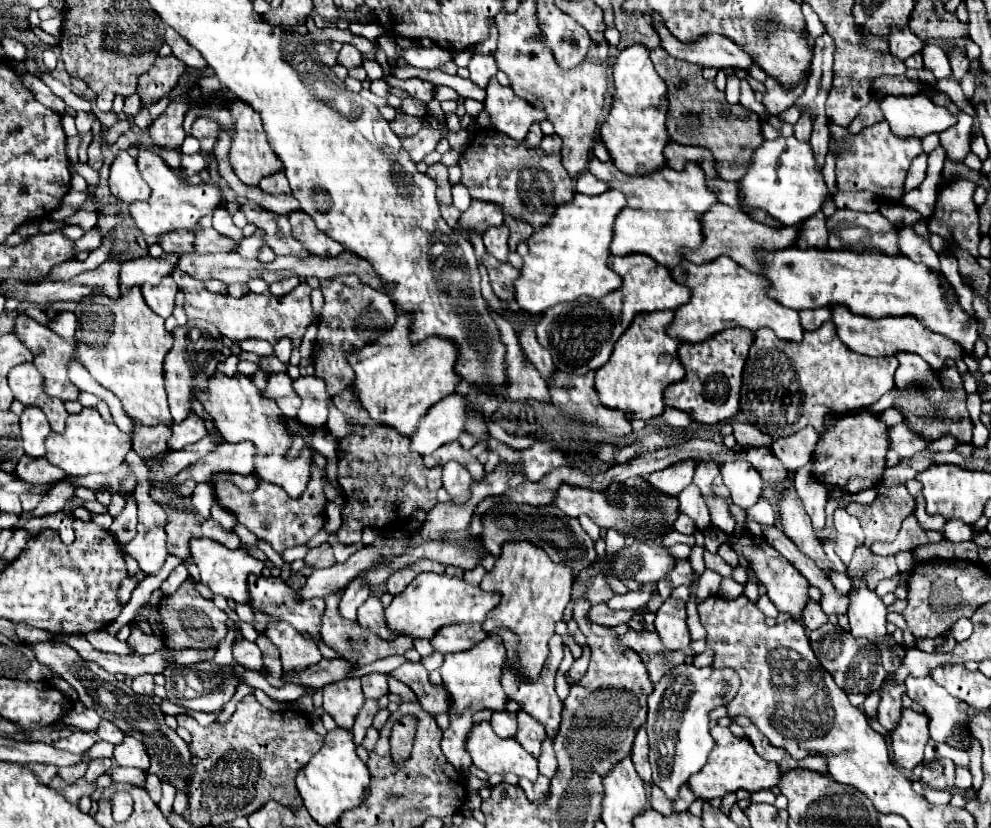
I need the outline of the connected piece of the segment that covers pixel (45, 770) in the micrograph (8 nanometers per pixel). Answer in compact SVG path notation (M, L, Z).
M28 764L26 766L28 770L32 770L34 774L36 774L36 778L42 782L42 784L50 784L50 780L52 780L52 776L56 776L56 770L58 768L52 768L50 764Z

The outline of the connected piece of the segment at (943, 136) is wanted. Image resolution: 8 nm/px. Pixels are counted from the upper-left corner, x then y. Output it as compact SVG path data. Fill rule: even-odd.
M962 112L956 125L939 134L940 144L945 149L947 157L956 162L963 162L970 152L969 137L973 118Z

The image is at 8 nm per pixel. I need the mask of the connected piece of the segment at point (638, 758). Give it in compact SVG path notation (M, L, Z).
M638 728L630 756L634 760L636 772L646 782L646 786L650 786L652 784L652 778L650 778L650 764L648 764L648 736L646 736L644 728Z

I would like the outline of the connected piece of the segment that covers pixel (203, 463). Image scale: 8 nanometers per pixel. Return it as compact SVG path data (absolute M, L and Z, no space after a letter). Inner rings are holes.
M224 442L218 448L214 448L210 454L200 458L196 464L184 468L184 472L180 472L172 484L156 484L156 486L158 488L172 488L174 484L184 482L188 478L192 478L196 482L208 482L212 472L220 472L220 470L230 470L230 472L242 474L242 476L252 474L254 472L252 444L248 444L248 442L226 444Z

